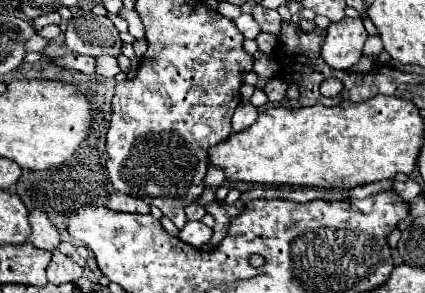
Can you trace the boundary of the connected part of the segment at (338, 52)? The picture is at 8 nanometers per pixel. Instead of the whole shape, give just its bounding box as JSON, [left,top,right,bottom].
[322,17,368,69]

